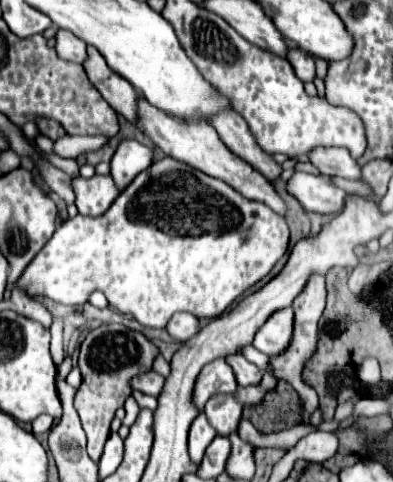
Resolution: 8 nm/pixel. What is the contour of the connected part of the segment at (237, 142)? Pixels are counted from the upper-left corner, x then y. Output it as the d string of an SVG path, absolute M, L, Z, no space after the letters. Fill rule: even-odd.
M226 110L222 114L218 114L216 118L212 118L212 126L218 130L222 142L240 158L244 158L246 162L250 162L250 166L254 166L258 172L262 172L270 182L278 180L282 174L282 166L278 162L274 162L274 158L270 154L266 154L254 134L250 132L246 120L234 112L234 110Z

